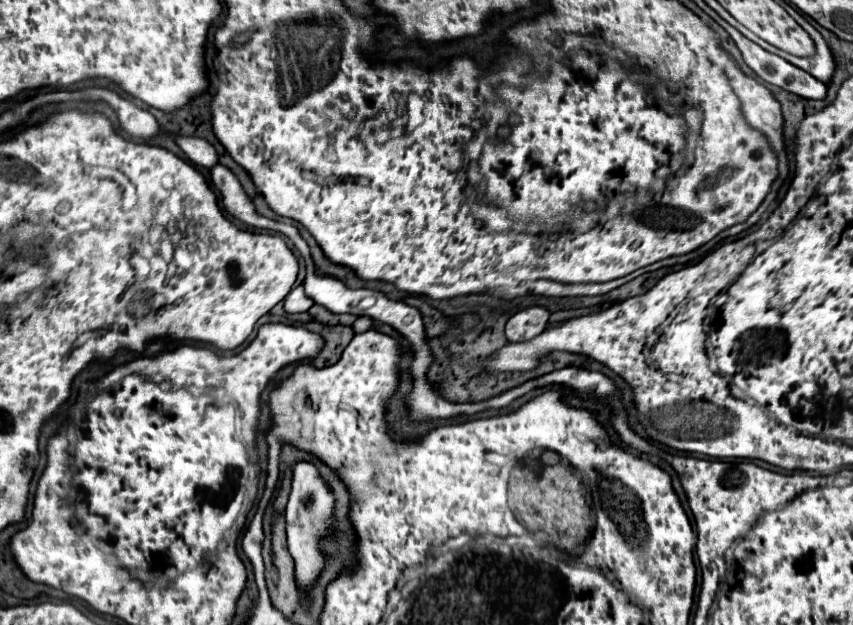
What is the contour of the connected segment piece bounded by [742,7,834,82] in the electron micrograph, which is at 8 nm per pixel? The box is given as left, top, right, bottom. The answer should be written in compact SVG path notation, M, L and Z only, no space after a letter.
M788 8L786 11L800 26L802 26L802 28L804 28L804 30L806 30L806 32L808 32L808 36L812 36L812 42L816 44L816 52L814 52L812 56L808 56L808 58L798 58L798 56L792 56L792 54L786 54L786 52L774 48L772 44L768 44L768 42L764 42L762 38L752 36L752 34L748 34L748 32L744 32L744 30L742 30L742 34L744 34L746 38L750 38L752 42L760 44L764 50L768 50L768 52L772 52L772 54L778 54L778 56L782 56L784 60L792 62L794 66L806 70L806 72L812 74L814 78L818 78L818 80L822 80L822 82L828 82L830 74L834 72L834 60L832 60L832 52L830 52L826 40L818 34L818 30L814 30L814 27L795 8Z

